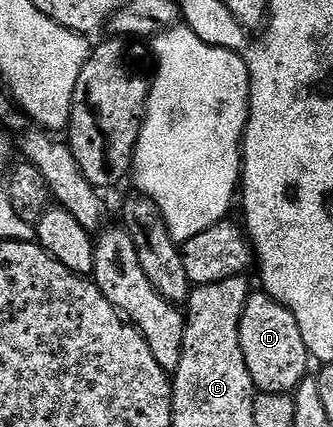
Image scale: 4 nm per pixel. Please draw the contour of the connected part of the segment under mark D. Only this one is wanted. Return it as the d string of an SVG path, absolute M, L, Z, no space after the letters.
M264 292L250 293L239 324L239 344L243 348L243 360L247 364L247 372L251 372L251 380L260 393L293 394L297 385L310 373L311 355L307 344L303 344L303 332L299 332L295 316L286 306L279 305L274 298Z

